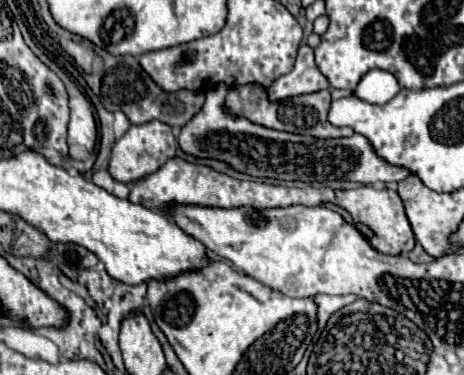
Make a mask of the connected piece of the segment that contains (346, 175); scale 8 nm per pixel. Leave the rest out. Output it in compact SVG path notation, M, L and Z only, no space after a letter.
M218 84L206 94L204 108L180 130L178 142L186 154L198 158L216 158L228 162L238 172L246 172L258 178L276 180L302 180L302 182L326 182L326 180L352 180L360 184L374 182L400 182L412 172L402 166L392 166L380 158L366 136L352 134L348 138L320 140L314 136L300 136L290 132L272 130L254 124L244 118L232 118L224 112L226 84Z

